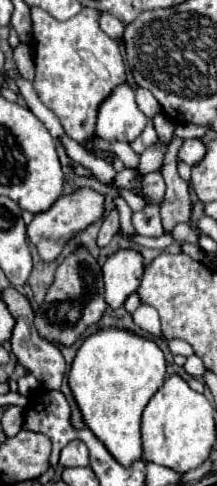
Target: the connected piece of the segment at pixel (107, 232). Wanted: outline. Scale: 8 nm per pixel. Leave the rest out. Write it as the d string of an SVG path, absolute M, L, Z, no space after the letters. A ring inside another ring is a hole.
M117 209L109 211L101 223L101 231L99 231L99 237L97 237L97 245L99 247L105 247L109 245L109 241L113 239L113 235L119 233L119 213Z

